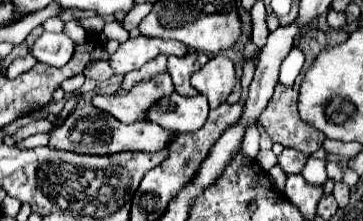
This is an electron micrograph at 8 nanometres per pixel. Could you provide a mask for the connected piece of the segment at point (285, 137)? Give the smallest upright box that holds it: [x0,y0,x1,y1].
[259,38,325,156]

